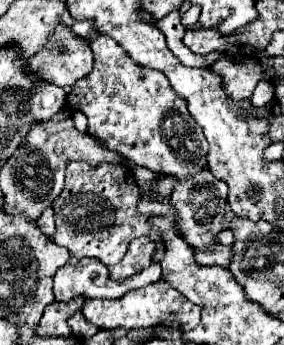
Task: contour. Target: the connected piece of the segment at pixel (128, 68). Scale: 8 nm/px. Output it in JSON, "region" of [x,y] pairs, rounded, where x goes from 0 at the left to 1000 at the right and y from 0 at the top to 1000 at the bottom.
{"region":[[[338,104],[324,116],[324,151],[331,151],[331,197],[310,220],[282,226],[261,238],[254,267],[239,272],[239,307],[261,319],[282,319],[310,342],[310,388],[359,406],[380,435],[415,441],[444,464],[458,464],[458,435],[465,435],[465,470],[514,481],[556,504],[613,510],[634,522],[676,516],[697,493],[725,481],[725,441],[732,441],[732,412],[676,342],[662,330],[662,296],[648,296],[599,249],[592,226],[528,197],[500,197],[465,168],[408,128],[394,122],[387,104]]]}

